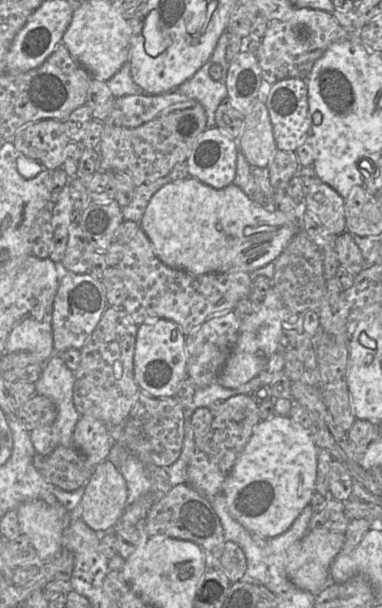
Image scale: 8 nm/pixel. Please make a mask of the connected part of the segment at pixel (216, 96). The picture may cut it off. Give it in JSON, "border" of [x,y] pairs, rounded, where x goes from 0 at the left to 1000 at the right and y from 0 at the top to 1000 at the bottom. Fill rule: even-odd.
{"border":[[[584,53],[545,100],[463,146],[471,153],[516,164],[531,174],[542,192],[542,211],[565,209],[563,183],[581,164],[594,161],[592,99],[597,53]]]}

